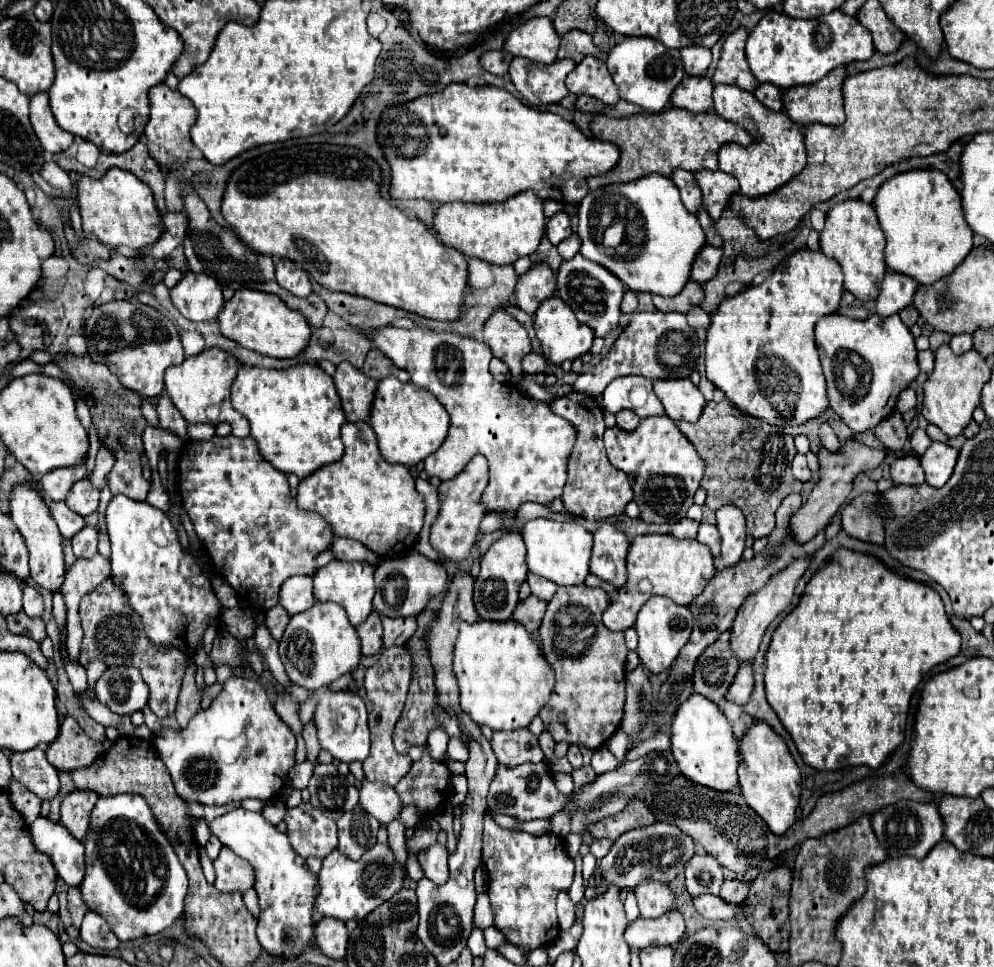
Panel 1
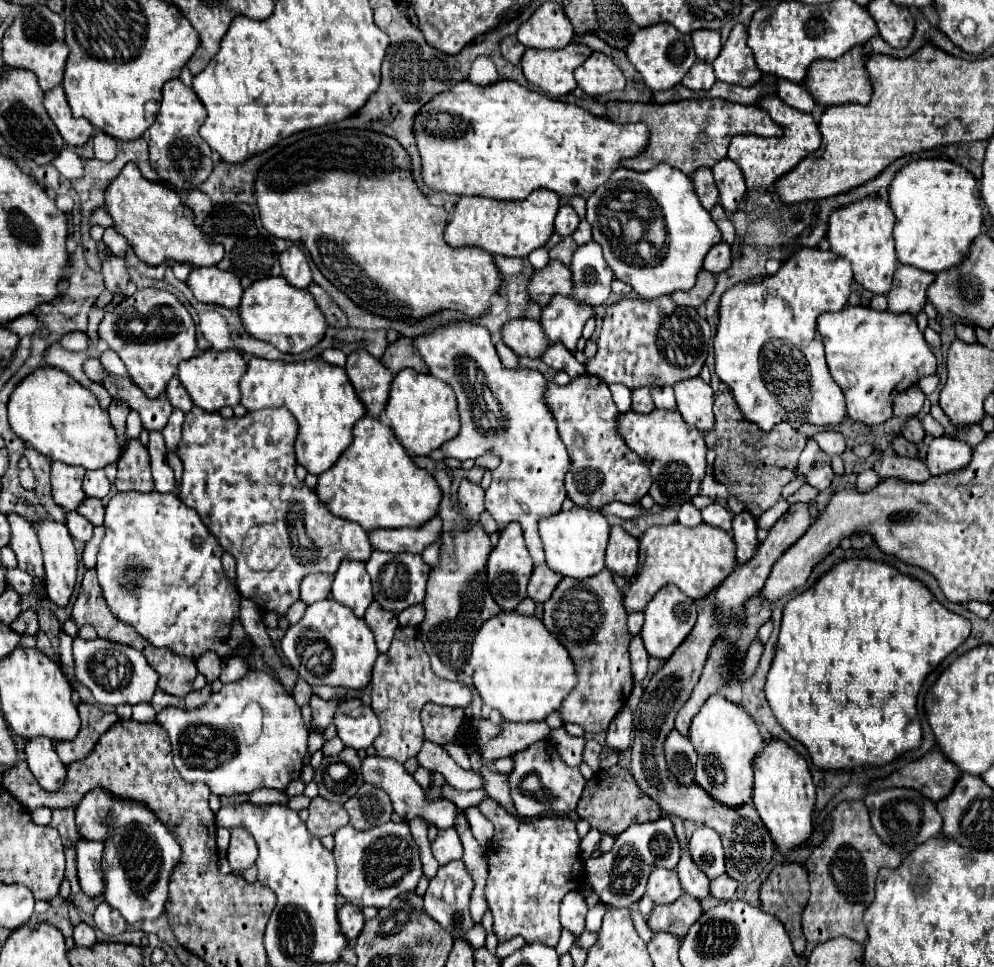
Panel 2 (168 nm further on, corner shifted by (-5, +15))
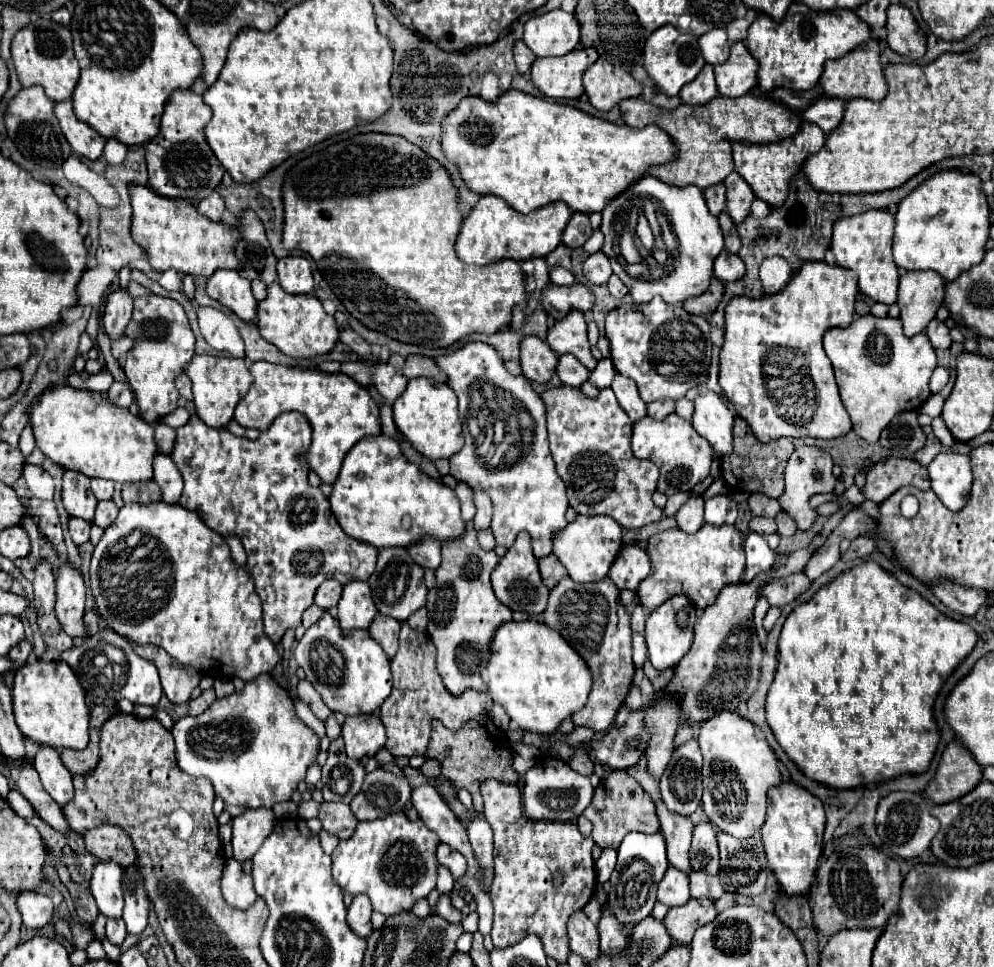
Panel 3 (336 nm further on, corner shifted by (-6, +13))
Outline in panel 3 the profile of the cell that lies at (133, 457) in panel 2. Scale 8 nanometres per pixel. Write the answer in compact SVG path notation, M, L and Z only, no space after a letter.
M149 480L149 482L133 482L133 484L123 484L123 500L125 502L153 502L161 500L161 490L159 484Z

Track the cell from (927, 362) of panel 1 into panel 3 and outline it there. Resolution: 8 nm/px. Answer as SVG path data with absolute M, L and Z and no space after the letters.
M931 320L927 326L927 336L933 344L933 348L949 348L951 346L951 338L949 338L949 328L939 322L939 320Z

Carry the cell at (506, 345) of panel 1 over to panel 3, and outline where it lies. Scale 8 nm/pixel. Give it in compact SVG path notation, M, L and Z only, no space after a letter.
M525 336L521 340L521 368L529 380L547 382L555 374L557 354L539 336Z

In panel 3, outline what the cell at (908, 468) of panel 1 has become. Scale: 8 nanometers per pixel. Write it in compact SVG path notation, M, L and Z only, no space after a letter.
M889 458L877 462L867 472L867 482L861 492L865 498L879 504L901 486L917 486L921 490L929 490L927 468L907 458Z

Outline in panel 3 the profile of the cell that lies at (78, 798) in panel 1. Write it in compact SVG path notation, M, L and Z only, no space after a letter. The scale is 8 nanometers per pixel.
M101 824L91 830L85 830L83 834L85 846L91 854L97 858L111 858L117 864L125 866L125 862L133 862L135 848L125 830L115 824Z

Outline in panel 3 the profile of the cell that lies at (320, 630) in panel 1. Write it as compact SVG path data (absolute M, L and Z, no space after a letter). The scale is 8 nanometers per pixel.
M323 612L323 616L311 628L307 628L293 656L295 662L305 670L307 680L331 710L339 710L351 716L371 714L391 694L389 658L383 654L381 646L367 630L343 632L339 620L329 612Z

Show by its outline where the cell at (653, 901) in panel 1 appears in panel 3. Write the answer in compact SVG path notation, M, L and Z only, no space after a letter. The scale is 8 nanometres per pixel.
M669 868L663 876L663 880L659 882L659 890L657 890L657 900L669 908L673 906L683 906L689 900L689 878L685 878L685 874L681 874L677 868Z

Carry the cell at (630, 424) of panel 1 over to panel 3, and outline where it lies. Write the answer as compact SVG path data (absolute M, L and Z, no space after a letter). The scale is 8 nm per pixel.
M663 398L663 400L655 400L655 402L647 404L647 416L655 418L655 420L663 420L665 416L669 416L669 412L673 412L671 398Z

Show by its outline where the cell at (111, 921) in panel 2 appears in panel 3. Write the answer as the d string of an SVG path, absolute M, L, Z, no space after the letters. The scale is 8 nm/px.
M109 918L107 920L107 940L115 946L121 946L125 936L127 936L127 930L125 930L123 918Z

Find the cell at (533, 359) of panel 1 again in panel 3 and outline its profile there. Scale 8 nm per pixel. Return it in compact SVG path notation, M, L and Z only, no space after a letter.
M571 354L559 356L557 376L561 378L561 382L565 386L579 388L587 380L587 374L589 374L589 370L585 370L585 366L581 366L581 362L577 362L577 358L573 358Z

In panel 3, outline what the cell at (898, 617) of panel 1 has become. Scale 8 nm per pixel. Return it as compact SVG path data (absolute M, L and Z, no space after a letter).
M863 562L843 572L841 576L837 576L833 582L821 586L811 600L799 604L787 616L779 638L779 664L775 670L775 680L767 694L767 722L777 742L781 744L781 748L803 770L803 774L807 774L807 778L813 778L817 782L829 784L833 788L855 788L859 784L889 780L905 772L925 772L929 768L929 762L939 742L939 728L933 722L935 696L941 684L947 680L947 676L955 670L955 666L973 650L975 642L977 642L977 634L969 624L957 622L941 614L933 604L929 604L917 592L897 582L897 578L885 572L877 562Z

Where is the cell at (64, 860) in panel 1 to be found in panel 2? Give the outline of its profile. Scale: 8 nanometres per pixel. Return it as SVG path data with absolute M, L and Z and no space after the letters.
M80 840L76 844L76 856L78 856L78 878L82 892L90 898L104 896L104 874L100 872L100 856L102 856L104 844L92 842L92 840Z

